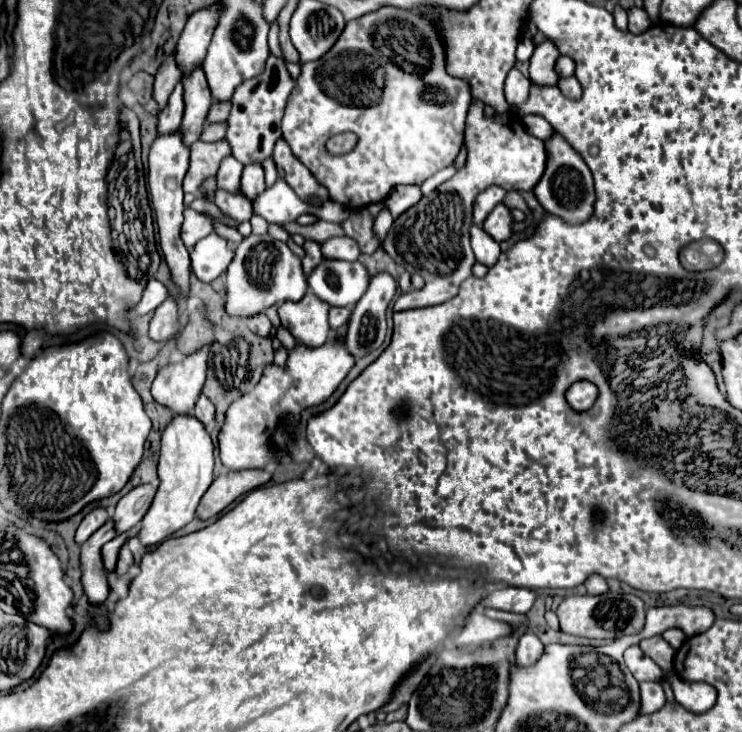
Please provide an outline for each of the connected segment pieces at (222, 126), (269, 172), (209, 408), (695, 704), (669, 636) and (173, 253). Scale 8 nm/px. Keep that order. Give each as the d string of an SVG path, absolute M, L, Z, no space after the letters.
M227 121L209 123L209 125L205 125L205 129L201 133L201 141L215 141L215 139L225 137L225 133L227 133Z
M269 157L269 159L265 159L263 163L263 169L265 169L265 183L267 183L267 187L271 187L275 181L277 181L277 167L275 167L275 163L273 163L273 159Z
M201 393L201 395L199 395L199 399L197 399L197 403L195 403L193 413L197 415L197 419L199 419L199 421L209 423L209 421L213 421L213 419L215 419L215 405L209 401L209 397L205 397L205 395Z
M671 677L675 699L691 713L705 713L715 705L715 687L707 683L689 683L681 677Z
M673 627L673 629L667 629L667 631L663 633L663 639L665 639L673 649L680 649L681 645L685 641L685 633L683 633L681 629Z
M179 131L173 135L163 135L157 137L151 145L149 151L149 193L151 193L151 203L155 209L155 217L157 217L157 227L159 227L159 235L161 235L161 249L165 255L165 261L169 265L171 271L171 279L173 283L179 287L183 297L189 297L191 293L191 285L189 285L189 277L191 277L191 263L189 263L189 253L179 237L179 227L183 223L183 189L181 189L181 181L187 173L189 167L189 149L183 147L181 135Z

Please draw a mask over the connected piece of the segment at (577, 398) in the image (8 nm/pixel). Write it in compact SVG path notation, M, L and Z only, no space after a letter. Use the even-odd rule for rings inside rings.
M575 381L569 391L567 391L567 403L575 409L575 411L585 411L589 409L595 399L597 399L597 387L589 381Z

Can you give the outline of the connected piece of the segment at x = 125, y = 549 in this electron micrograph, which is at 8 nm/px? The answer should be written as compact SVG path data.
M125 543L121 547L121 553L119 553L119 561L117 561L117 573L123 575L129 567L133 565L133 553L129 551L129 543Z

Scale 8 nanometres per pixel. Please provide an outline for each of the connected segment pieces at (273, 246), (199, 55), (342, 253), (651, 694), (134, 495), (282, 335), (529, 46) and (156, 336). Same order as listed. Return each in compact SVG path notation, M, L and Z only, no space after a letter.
M249 235L241 241L227 269L225 285L227 285L227 313L239 317L261 313L273 303L299 301L309 289L301 259L289 249L287 243L273 239L271 235Z
M211 7L201 9L189 17L175 47L175 63L183 73L183 79L189 77L195 69L203 67L203 59L207 55L213 31L215 31L215 11L211 11Z
M341 235L341 237L331 237L327 239L323 245L323 257L331 257L331 259L347 259L347 261L355 261L361 251L359 245L355 243L355 239Z
M641 683L641 713L653 713L665 705L661 683Z
M145 483L145 485L139 485L135 489L131 489L127 495L121 497L121 501L117 503L117 509L115 509L115 529L117 533L125 533L129 531L131 527L135 527L143 515L147 513L153 497L155 497L155 487Z
M282 325L276 331L276 337L279 339L281 344L287 349L288 352L291 351L291 349L293 349L295 345L297 345L297 340Z
M529 37L521 39L521 43L517 45L517 59L519 61L529 61L529 57L533 55L533 49L535 49L535 45L533 45L533 41Z
M169 297L153 313L153 319L149 323L149 337L157 343L167 343L177 333L177 321L177 303Z

